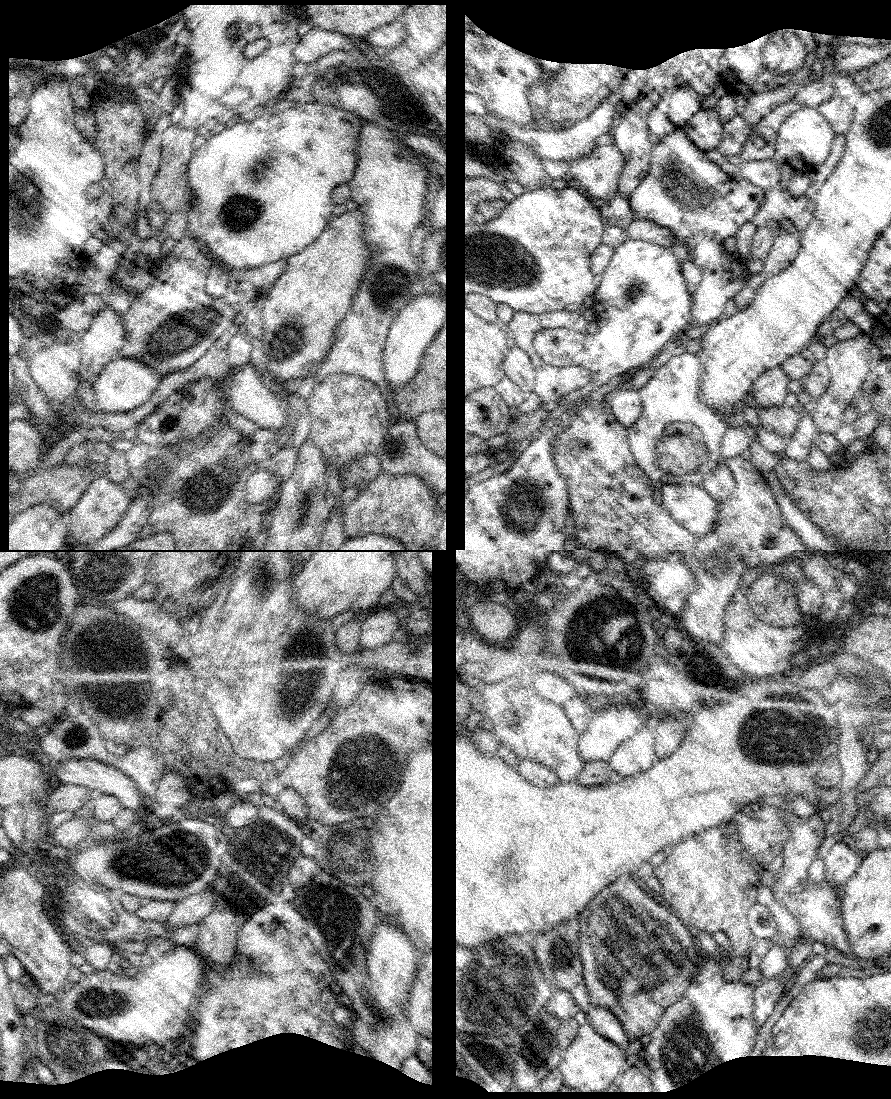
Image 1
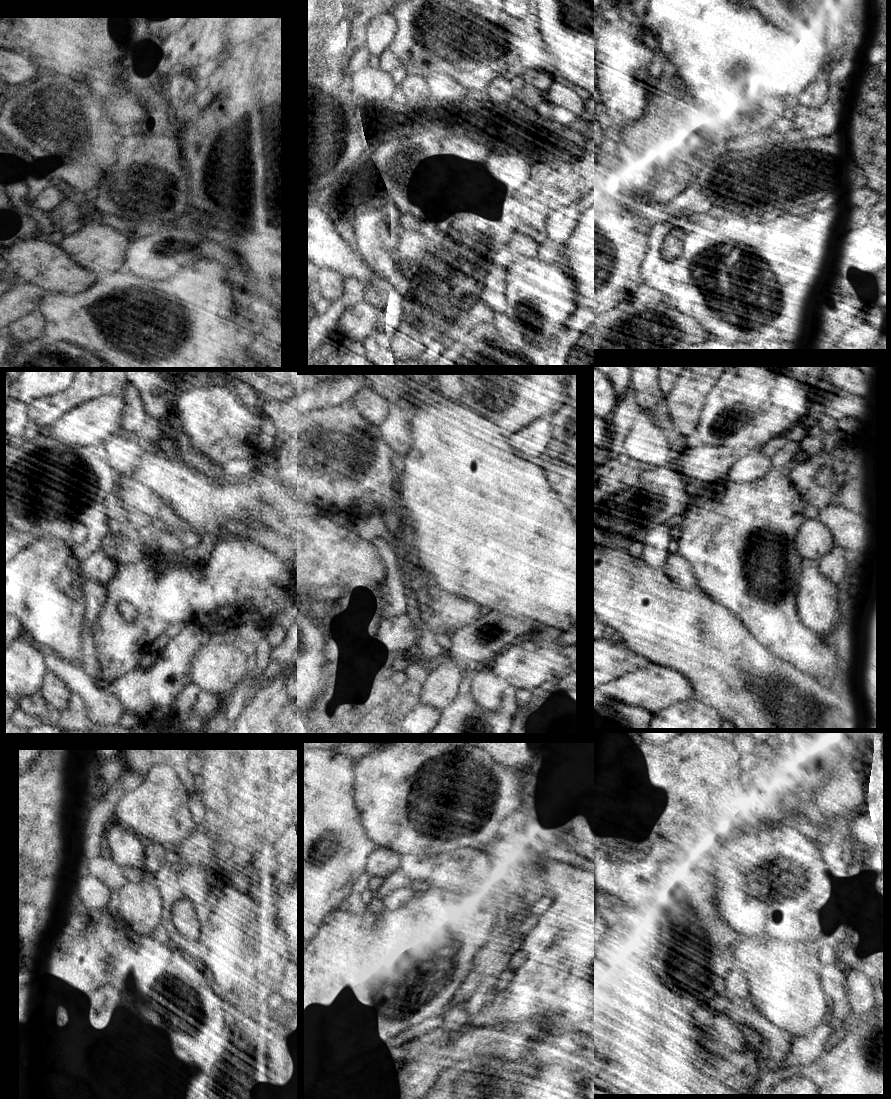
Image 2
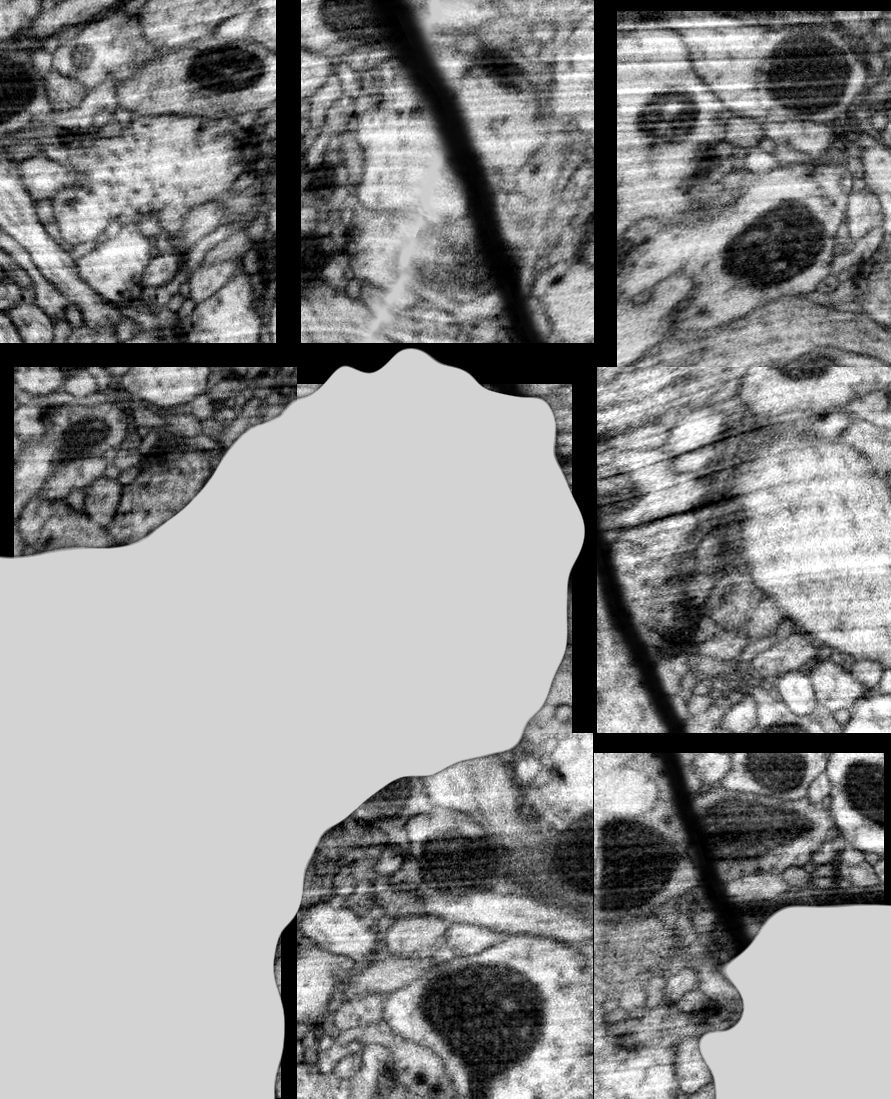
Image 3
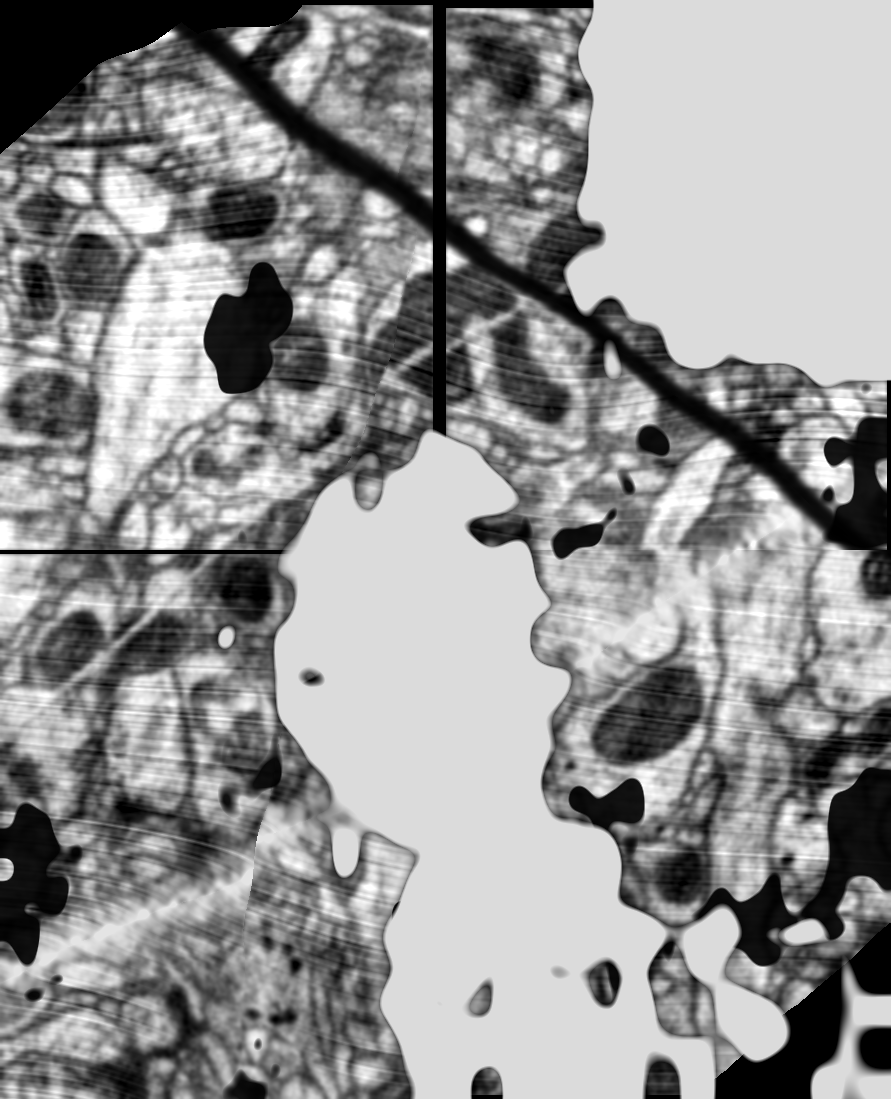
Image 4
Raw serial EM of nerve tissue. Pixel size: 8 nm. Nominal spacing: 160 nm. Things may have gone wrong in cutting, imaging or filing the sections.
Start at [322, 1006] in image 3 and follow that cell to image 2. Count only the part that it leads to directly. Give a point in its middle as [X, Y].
[860, 253]

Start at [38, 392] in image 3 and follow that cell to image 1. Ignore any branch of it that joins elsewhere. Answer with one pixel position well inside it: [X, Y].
[684, 103]

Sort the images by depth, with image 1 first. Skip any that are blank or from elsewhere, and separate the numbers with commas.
1, 4, 2, 3

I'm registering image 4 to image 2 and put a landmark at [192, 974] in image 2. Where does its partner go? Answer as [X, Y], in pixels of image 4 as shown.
[111, 751]

